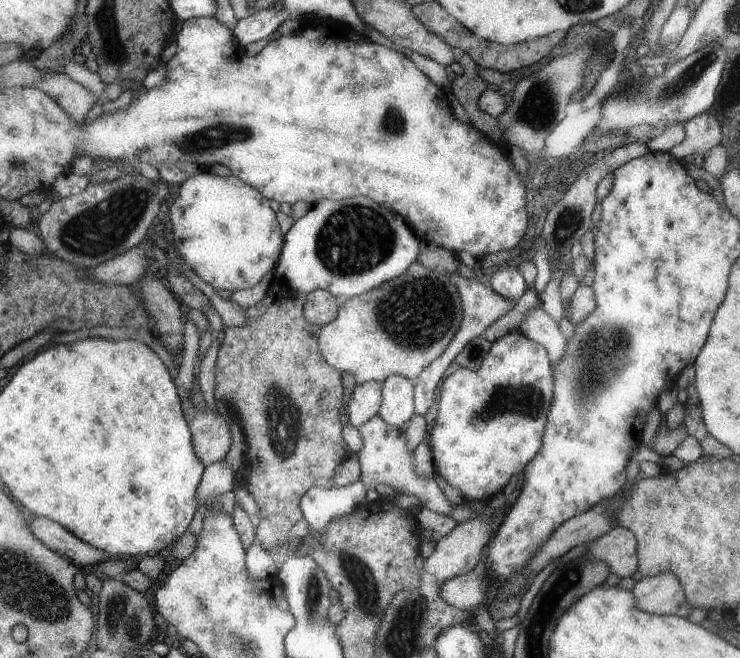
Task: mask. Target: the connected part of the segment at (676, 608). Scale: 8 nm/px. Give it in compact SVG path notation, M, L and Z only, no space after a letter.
M672 572L640 578L630 592L636 598L636 606L646 613L687 618L692 610L683 584Z

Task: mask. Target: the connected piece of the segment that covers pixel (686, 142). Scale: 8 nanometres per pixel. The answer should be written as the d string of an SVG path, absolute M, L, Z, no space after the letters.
M704 112L685 123L686 138L671 150L676 158L685 158L698 154L706 158L706 152L712 150L722 140L721 127L718 120Z

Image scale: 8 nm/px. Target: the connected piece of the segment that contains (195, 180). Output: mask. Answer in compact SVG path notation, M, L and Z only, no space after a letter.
M201 169L180 186L178 198L167 209L174 230L172 234L175 248L178 249L180 257L214 291L218 289L234 292L252 288L270 268L275 268L282 257L282 244L285 244L286 240L280 232L276 212L270 208L270 202L258 189L254 189L236 175L214 176L207 169Z

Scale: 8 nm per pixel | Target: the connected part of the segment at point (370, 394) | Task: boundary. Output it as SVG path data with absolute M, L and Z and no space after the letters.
M369 381L356 386L348 402L347 414L350 425L360 428L378 413L383 400L382 392L382 381Z

